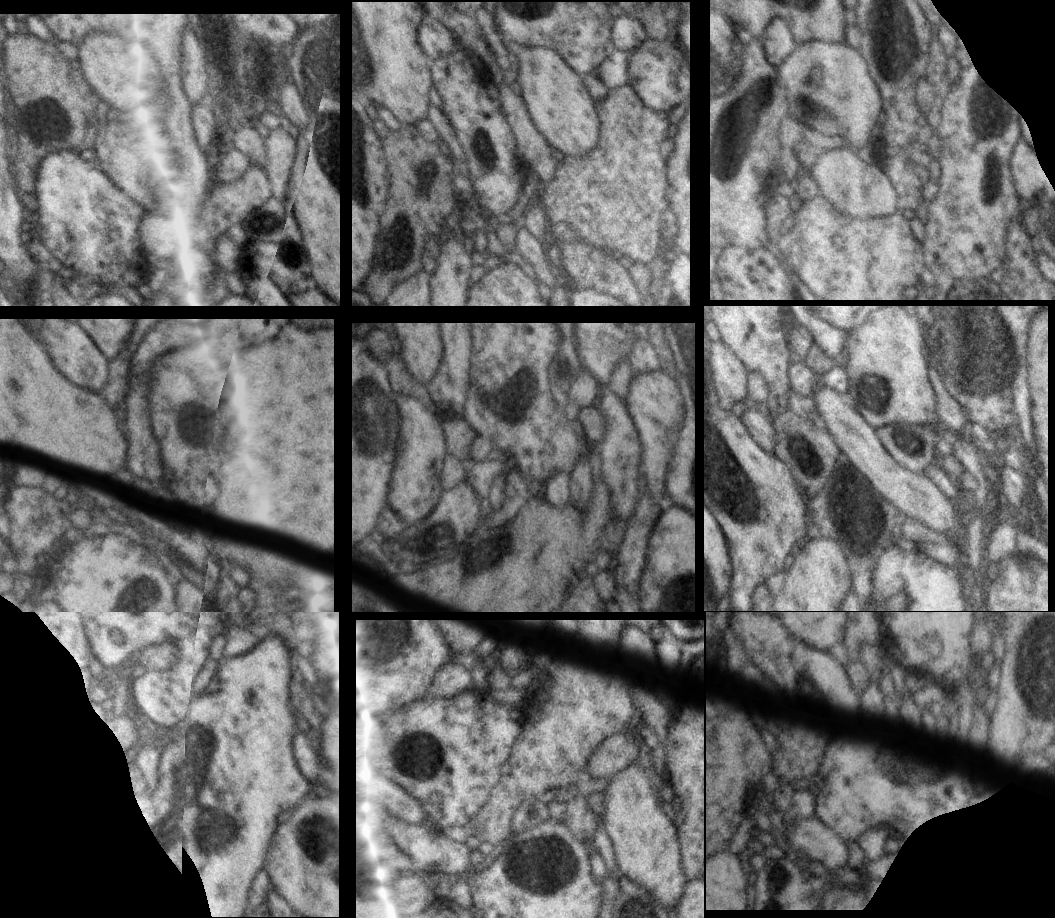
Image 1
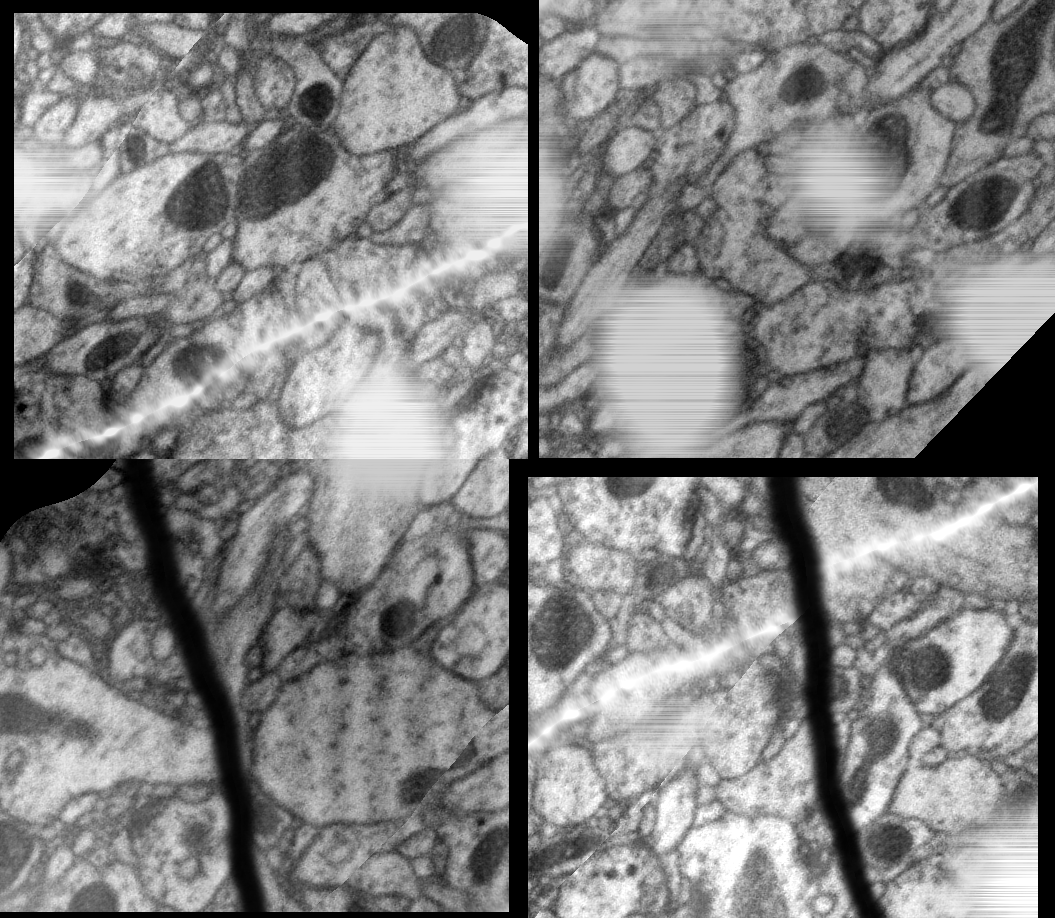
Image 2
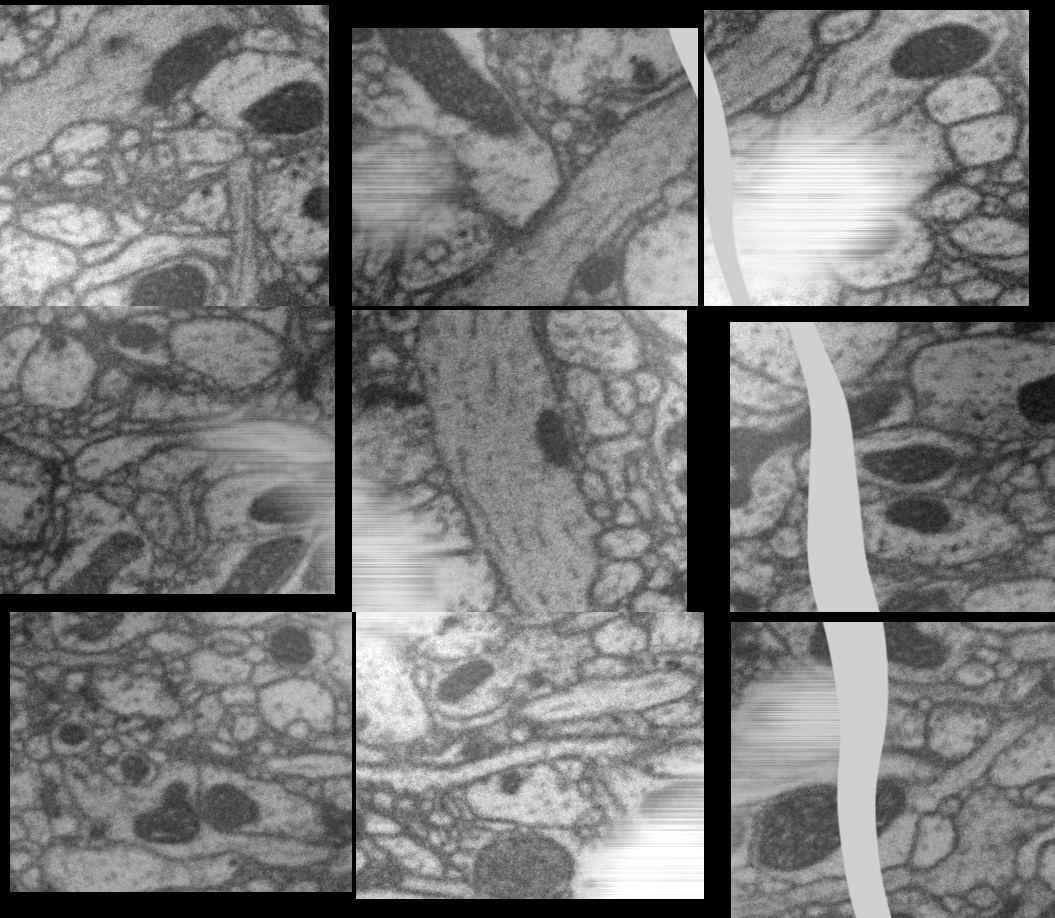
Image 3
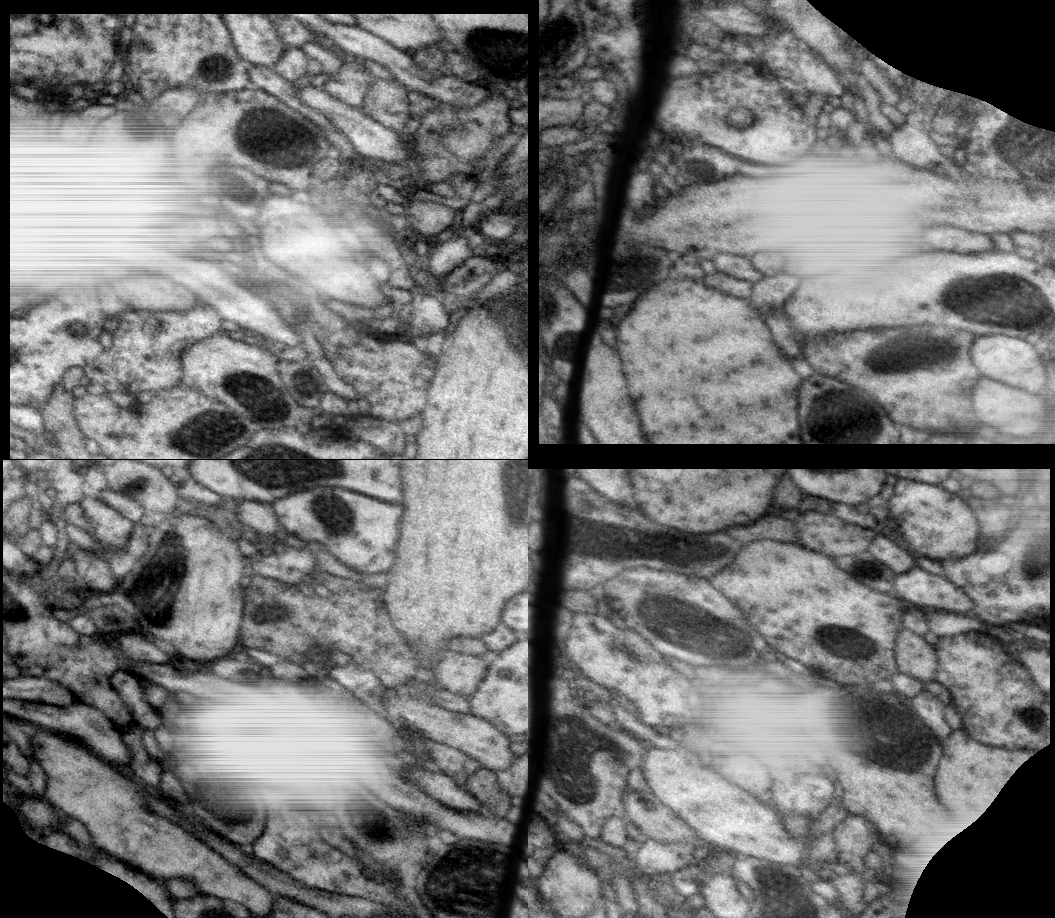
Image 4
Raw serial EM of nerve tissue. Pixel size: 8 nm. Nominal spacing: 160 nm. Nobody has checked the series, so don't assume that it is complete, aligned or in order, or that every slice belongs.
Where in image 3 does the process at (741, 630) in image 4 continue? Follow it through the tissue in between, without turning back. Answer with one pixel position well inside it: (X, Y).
(912, 460)

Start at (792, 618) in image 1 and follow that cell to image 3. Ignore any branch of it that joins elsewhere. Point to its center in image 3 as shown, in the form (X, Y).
(374, 676)

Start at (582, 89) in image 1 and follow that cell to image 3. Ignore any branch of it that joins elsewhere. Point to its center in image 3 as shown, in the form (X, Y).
(1035, 606)

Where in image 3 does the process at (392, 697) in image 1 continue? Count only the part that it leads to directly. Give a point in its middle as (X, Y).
(468, 232)

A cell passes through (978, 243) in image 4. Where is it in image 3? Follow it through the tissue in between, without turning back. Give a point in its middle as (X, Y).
(834, 29)

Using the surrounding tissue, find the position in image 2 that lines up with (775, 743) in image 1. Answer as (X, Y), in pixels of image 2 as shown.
(746, 772)

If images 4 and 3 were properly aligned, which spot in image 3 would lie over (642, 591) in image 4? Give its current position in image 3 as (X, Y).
(876, 456)

